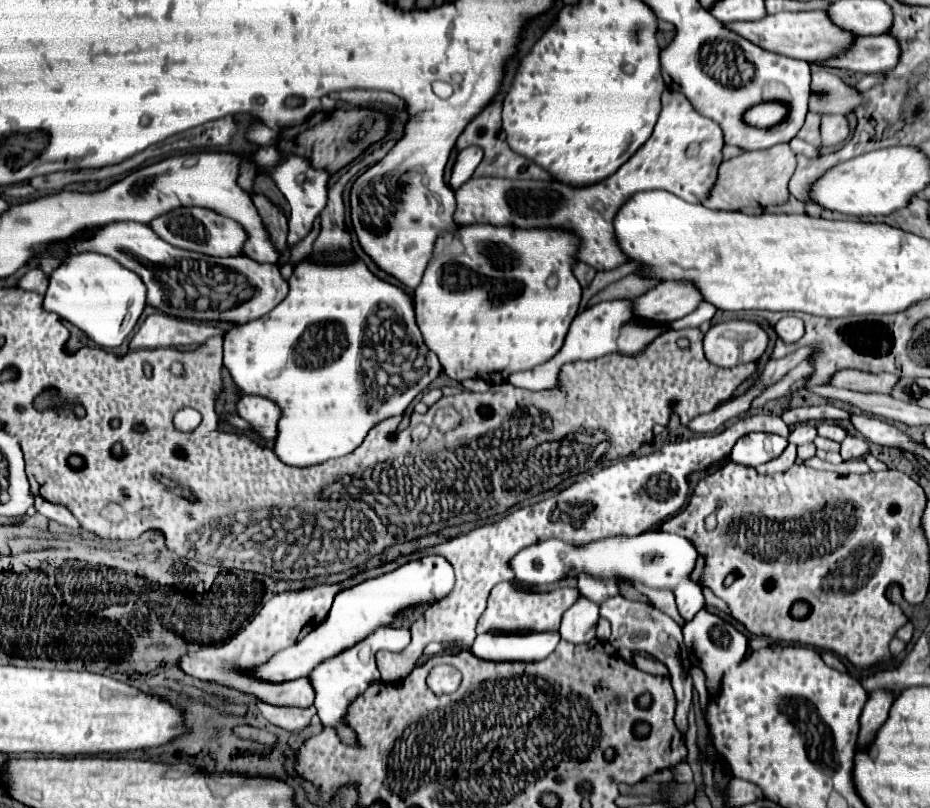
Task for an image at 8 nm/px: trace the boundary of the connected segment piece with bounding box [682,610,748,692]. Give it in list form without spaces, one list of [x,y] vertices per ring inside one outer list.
[[[700,610],[690,622],[686,622],[686,626],[682,627],[682,633],[691,663],[704,668],[704,672],[706,672],[706,686],[712,692],[720,684],[718,678],[728,668],[732,668],[734,664],[738,664],[742,660],[742,656],[746,656],[746,650],[748,650],[746,636],[742,632],[738,632],[732,624],[728,624],[726,620],[722,620],[720,616],[710,614],[708,610]]]

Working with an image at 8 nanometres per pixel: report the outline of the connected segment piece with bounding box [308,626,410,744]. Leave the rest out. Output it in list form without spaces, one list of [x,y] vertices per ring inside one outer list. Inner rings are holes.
[[[378,628],[374,630],[370,636],[366,636],[366,640],[354,644],[352,648],[346,648],[344,652],[330,656],[330,660],[324,660],[322,664],[318,664],[318,668],[314,668],[314,672],[308,674],[310,684],[314,684],[314,708],[322,720],[324,726],[336,726],[342,734],[342,738],[348,744],[354,744],[354,734],[340,722],[342,716],[346,716],[346,708],[348,704],[360,696],[372,682],[380,680],[380,672],[376,668],[376,652],[378,650],[392,650],[392,652],[400,652],[402,648],[406,648],[410,644],[410,630],[406,628]]]

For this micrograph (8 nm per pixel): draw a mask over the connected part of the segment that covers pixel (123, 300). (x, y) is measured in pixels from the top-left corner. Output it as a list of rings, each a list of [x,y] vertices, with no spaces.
[[[76,252],[62,262],[48,278],[44,308],[56,312],[66,322],[78,326],[102,348],[118,348],[134,330],[146,306],[146,286],[142,278],[128,268],[122,268],[110,256],[98,252]]]

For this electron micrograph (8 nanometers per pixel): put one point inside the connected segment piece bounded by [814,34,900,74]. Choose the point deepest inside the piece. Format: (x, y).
(870, 54)

